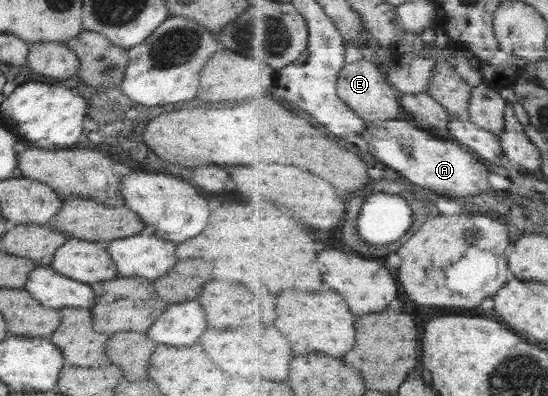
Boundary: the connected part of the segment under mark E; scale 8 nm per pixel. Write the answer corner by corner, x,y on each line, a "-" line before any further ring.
362,59
362,61
356,61
356,63
348,63
339,73
337,92
342,101
352,107
366,122
396,119
398,113
400,113
400,103
398,103
396,91
386,81
386,75
382,79
380,69
376,69
376,65
372,61

